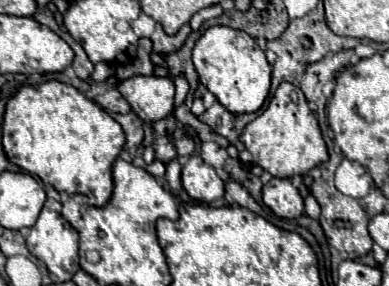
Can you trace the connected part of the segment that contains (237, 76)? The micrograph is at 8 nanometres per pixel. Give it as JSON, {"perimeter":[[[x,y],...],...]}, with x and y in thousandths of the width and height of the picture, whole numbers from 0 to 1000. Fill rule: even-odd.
{"perimeter":[[[576,87],[530,101],[499,157],[494,217],[509,248],[514,290],[524,290],[550,339],[581,381],[591,381],[591,395],[653,395],[689,339],[699,227],[689,220],[684,185],[663,164],[658,136],[627,108]]]}

